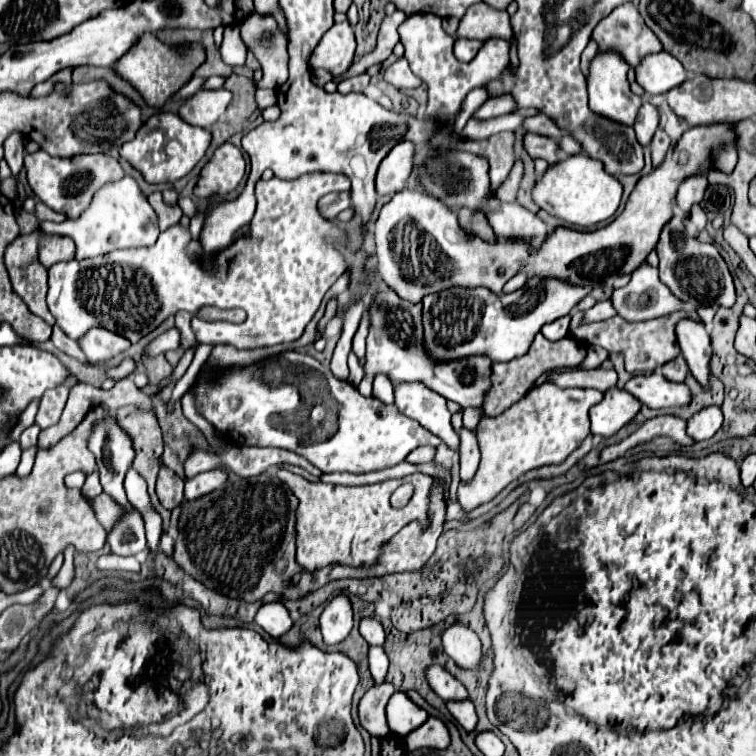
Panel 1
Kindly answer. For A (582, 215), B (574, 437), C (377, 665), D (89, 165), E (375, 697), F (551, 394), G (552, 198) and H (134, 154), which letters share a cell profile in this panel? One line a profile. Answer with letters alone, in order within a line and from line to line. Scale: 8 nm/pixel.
A G
B F
C
D
E
H

